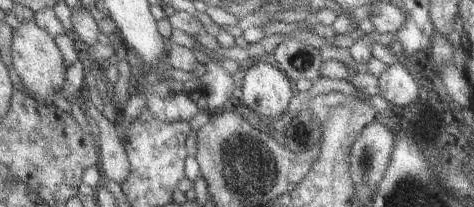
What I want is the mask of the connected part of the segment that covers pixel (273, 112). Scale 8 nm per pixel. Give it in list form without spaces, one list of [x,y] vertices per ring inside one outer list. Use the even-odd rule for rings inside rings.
[[[257,62],[245,74],[239,100],[259,115],[281,122],[283,114],[292,110],[293,98],[296,98],[295,92],[293,92],[293,84],[291,84],[288,74],[269,62]]]

